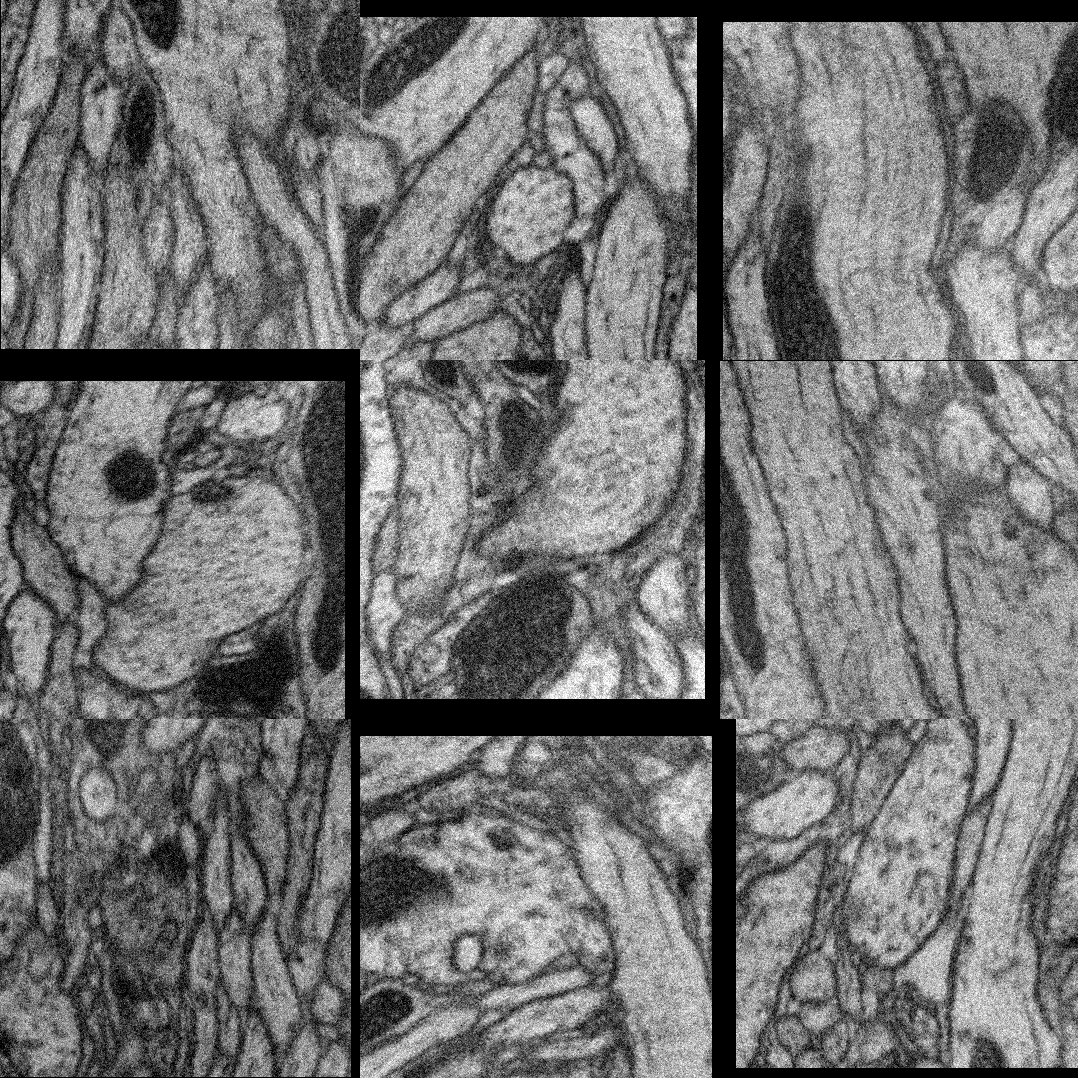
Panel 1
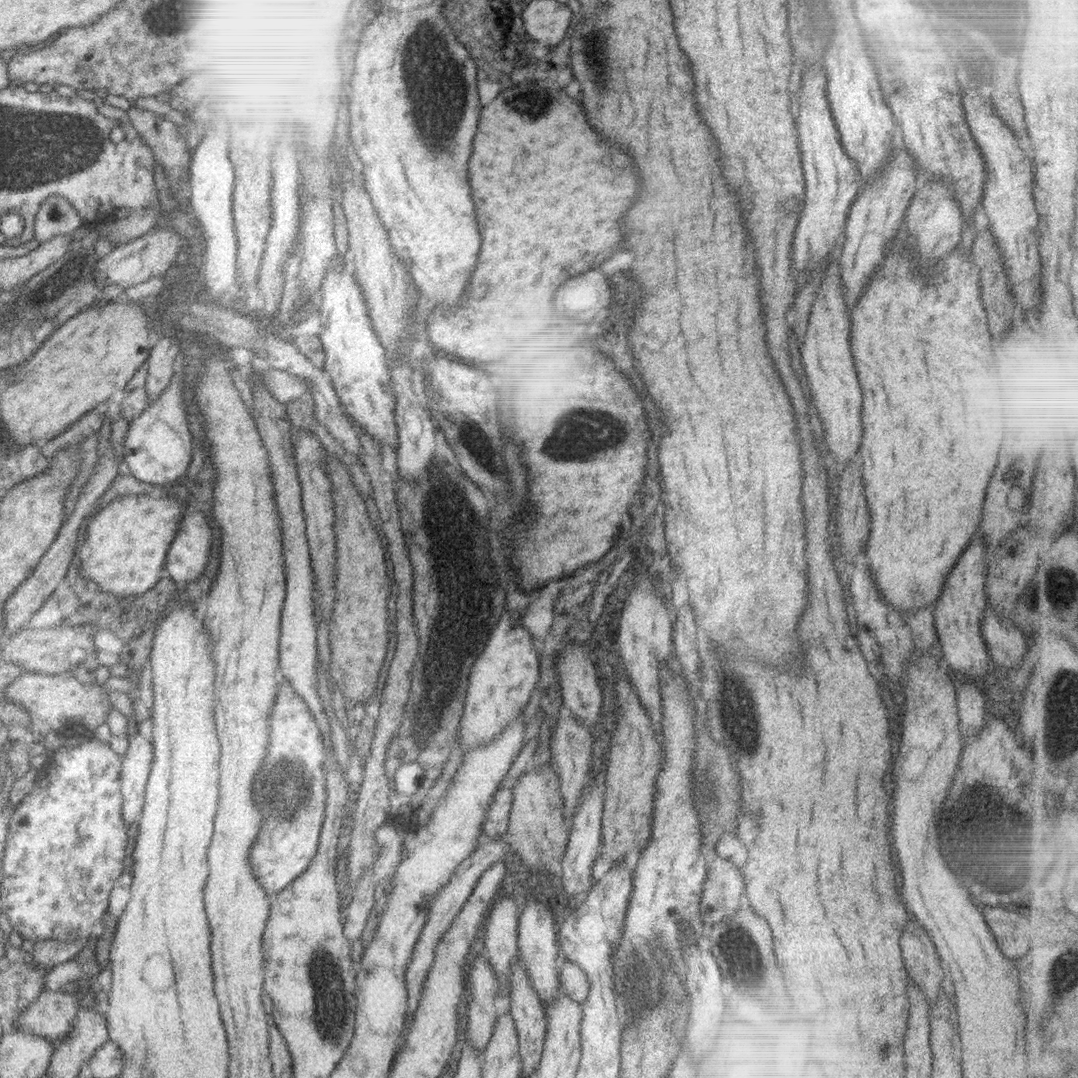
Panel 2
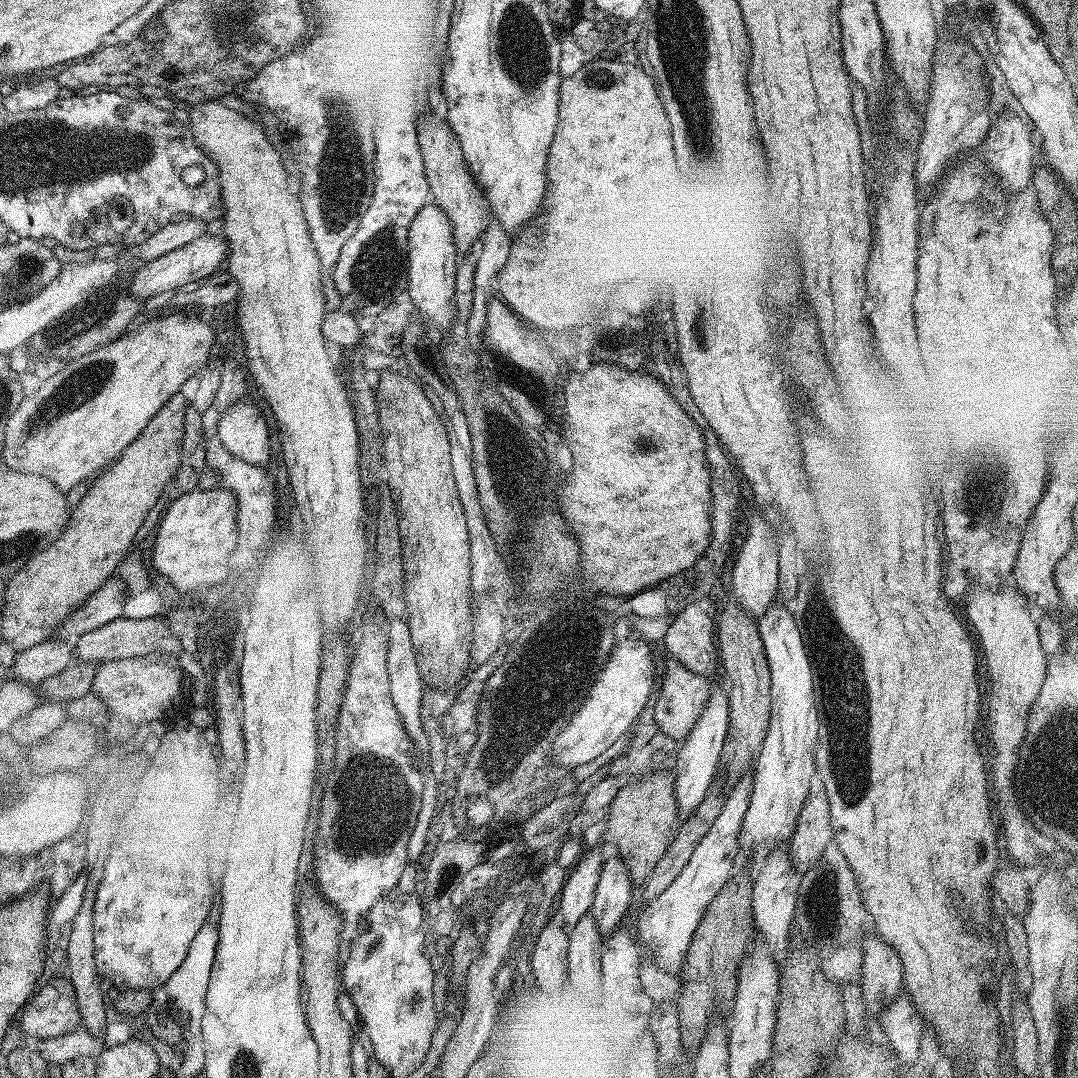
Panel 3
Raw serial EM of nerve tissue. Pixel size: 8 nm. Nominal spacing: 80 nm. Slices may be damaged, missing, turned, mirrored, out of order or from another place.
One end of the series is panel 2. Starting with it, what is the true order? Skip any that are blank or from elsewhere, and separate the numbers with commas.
2, 3, 1

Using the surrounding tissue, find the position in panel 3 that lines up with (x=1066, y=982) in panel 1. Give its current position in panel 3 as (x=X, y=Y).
(x=322, y=989)

